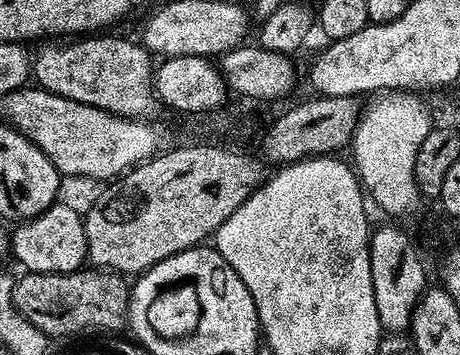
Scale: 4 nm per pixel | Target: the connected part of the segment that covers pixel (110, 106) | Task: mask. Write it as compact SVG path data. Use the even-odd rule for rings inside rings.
M99 33L94 37L79 37L74 41L43 41L33 51L33 79L43 90L69 101L84 103L114 115L124 115L126 119L150 120L161 104L155 98L153 86L153 56L142 42L118 39L115 33Z

